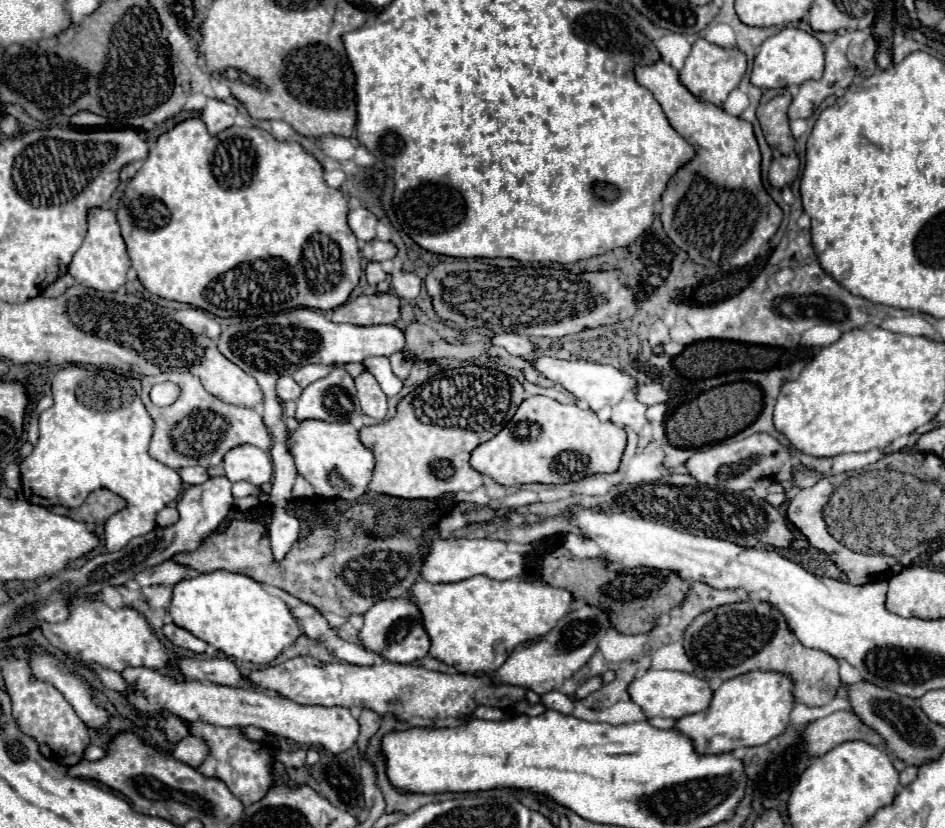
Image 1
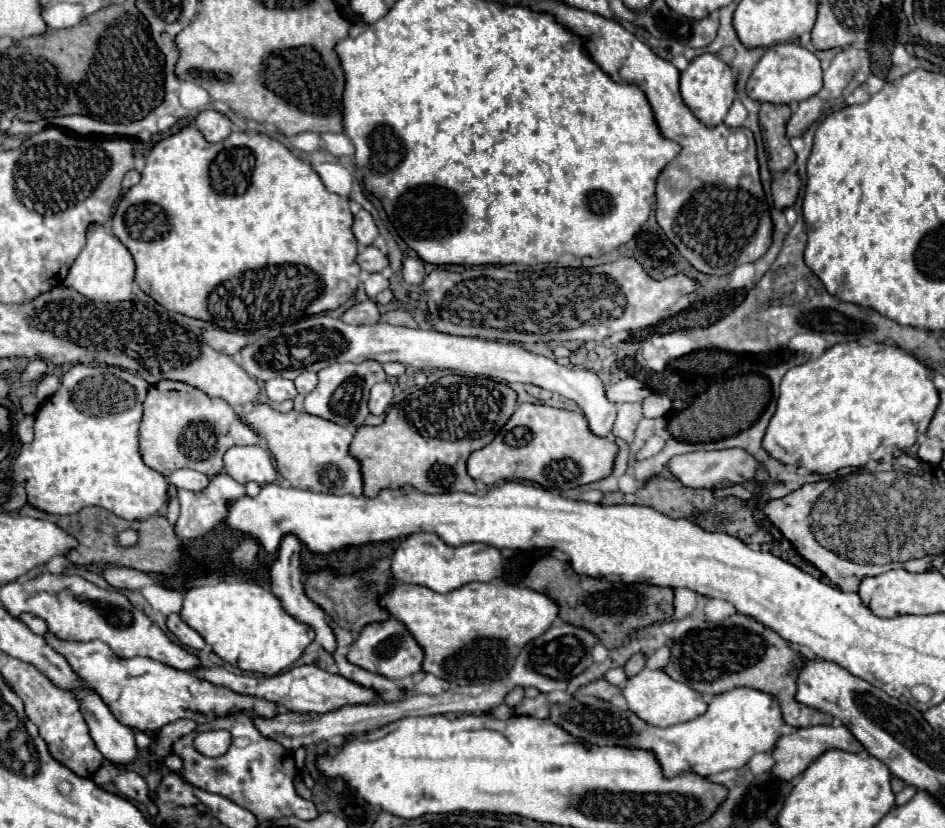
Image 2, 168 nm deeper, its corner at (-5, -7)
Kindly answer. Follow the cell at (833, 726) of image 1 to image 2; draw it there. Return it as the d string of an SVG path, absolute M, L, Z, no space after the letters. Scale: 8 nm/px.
M817 725L817 727L805 727L805 729L795 729L791 735L781 737L775 743L773 749L773 759L775 765L771 767L771 777L779 779L779 781L791 781L797 775L801 775L805 771L805 767L815 761L821 753L829 751L829 749L841 749L841 751L849 751L849 753L865 753L863 745L849 733L847 727L839 725L839 727L831 727L831 725Z

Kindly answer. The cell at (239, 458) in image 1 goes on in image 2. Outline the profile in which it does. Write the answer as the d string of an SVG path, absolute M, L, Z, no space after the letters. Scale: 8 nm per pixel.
M235 445L227 449L223 463L225 471L241 485L245 485L247 481L265 485L273 483L277 477L269 451L259 445Z

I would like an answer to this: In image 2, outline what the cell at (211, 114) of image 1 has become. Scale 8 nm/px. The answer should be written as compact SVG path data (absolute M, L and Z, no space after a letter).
M205 109L201 111L197 117L195 117L195 125L197 129L203 133L203 137L209 141L209 143L219 143L221 139L225 139L231 129L233 129L233 123L229 121L229 117L225 117L223 113L219 111L213 111L213 109Z

